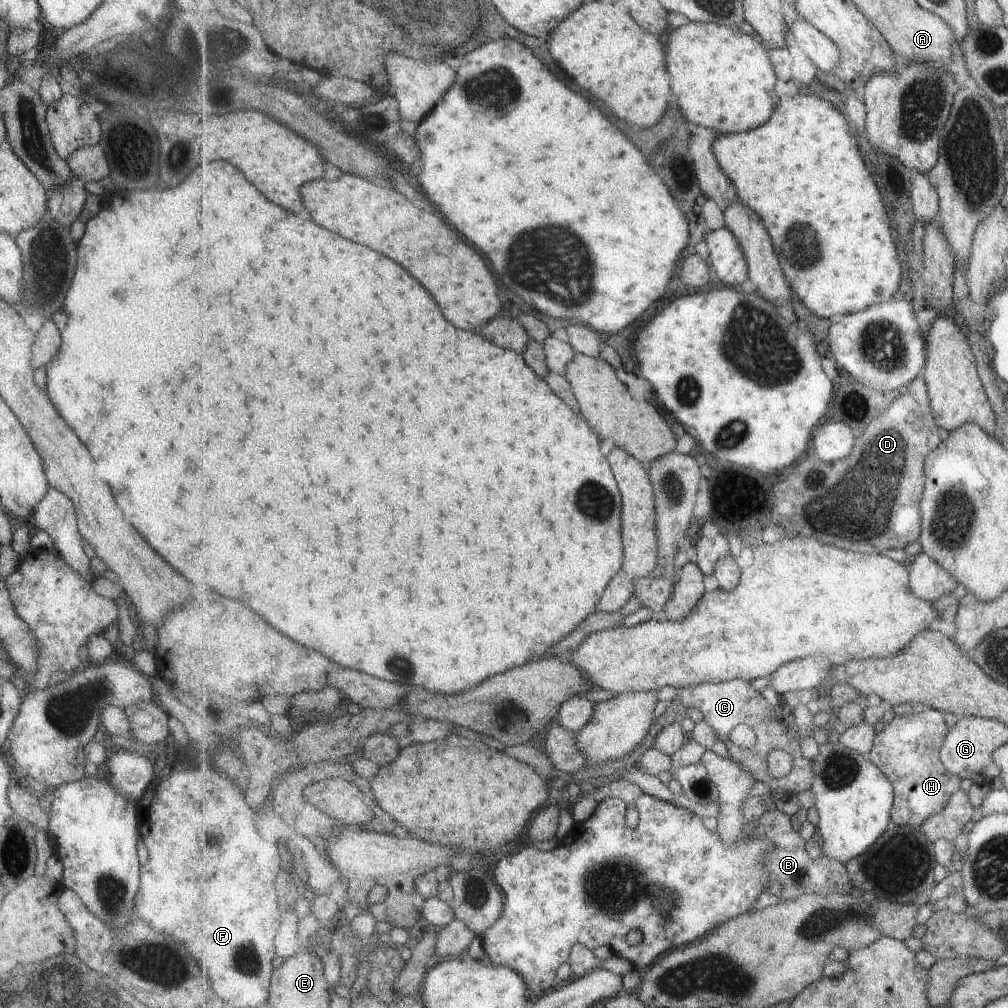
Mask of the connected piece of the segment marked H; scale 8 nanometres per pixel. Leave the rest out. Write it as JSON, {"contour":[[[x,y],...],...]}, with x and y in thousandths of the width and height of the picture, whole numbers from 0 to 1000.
{"contour":[[[920,702],[910,708],[888,710],[869,728],[866,742],[860,751],[886,777],[886,819],[904,818],[912,821],[921,812],[938,804],[943,791],[953,784],[954,772],[943,766],[933,751],[933,744],[941,725],[942,722],[936,714],[936,705]]]}

